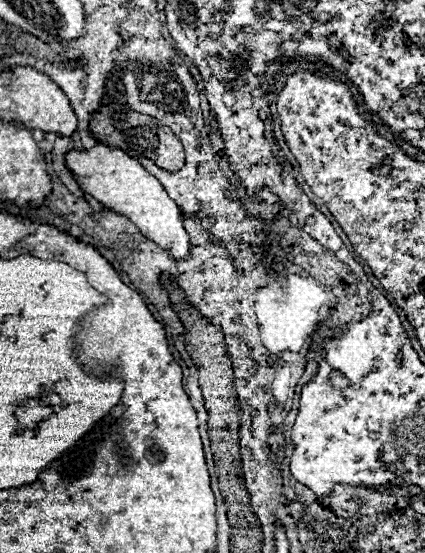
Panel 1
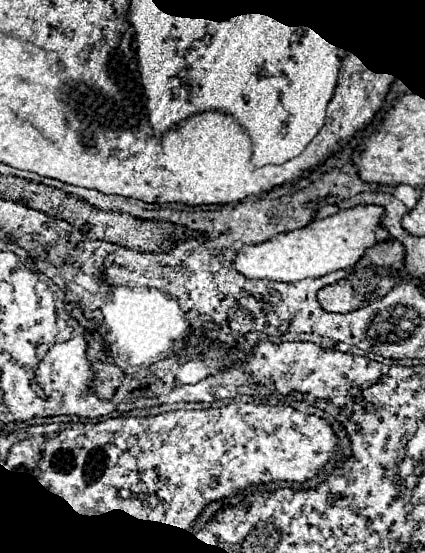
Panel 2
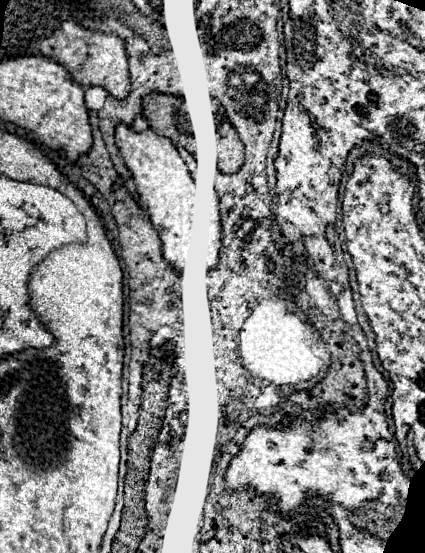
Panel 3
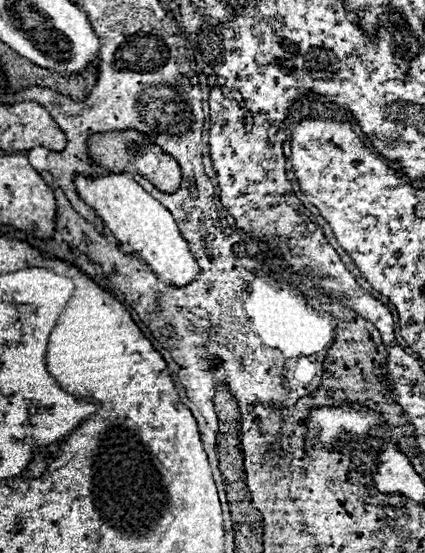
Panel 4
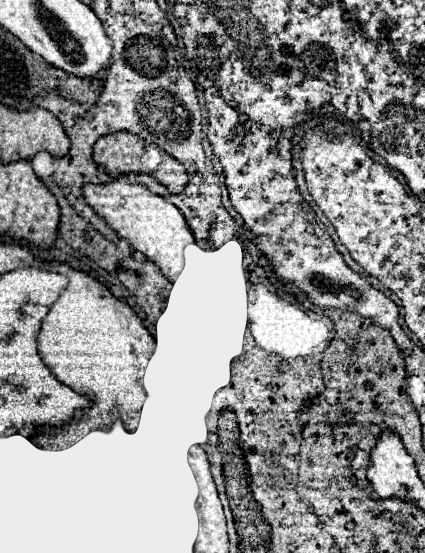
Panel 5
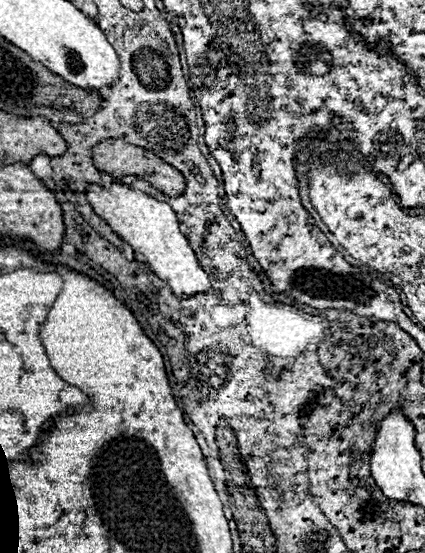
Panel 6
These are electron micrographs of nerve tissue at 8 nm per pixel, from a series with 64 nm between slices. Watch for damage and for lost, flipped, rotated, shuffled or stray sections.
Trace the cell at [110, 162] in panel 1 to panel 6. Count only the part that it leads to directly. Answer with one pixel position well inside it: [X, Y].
[150, 226]

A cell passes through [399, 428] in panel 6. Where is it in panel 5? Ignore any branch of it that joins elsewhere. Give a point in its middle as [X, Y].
[393, 474]

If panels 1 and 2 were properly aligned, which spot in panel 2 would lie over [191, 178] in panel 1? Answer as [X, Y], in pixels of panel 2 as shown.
[309, 307]

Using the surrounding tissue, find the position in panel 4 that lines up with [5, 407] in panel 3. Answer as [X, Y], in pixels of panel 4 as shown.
[87, 481]

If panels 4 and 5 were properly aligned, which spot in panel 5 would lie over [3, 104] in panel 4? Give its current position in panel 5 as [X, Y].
[13, 102]

